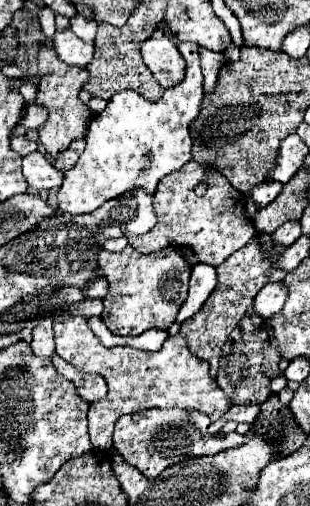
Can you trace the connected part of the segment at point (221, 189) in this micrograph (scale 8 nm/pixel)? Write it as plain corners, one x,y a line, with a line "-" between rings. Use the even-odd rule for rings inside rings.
190,160
180,170
168,174
156,188
154,194
154,212
158,222
154,228
142,236
130,240
132,248
140,254
150,254
154,250
162,250
166,246
174,248
190,248
200,262
218,266
232,252
246,246
256,236
254,224
246,218
246,200
242,192
238,192
226,176
216,170
202,168
198,162
-
206,182
206,192
198,196
194,188

